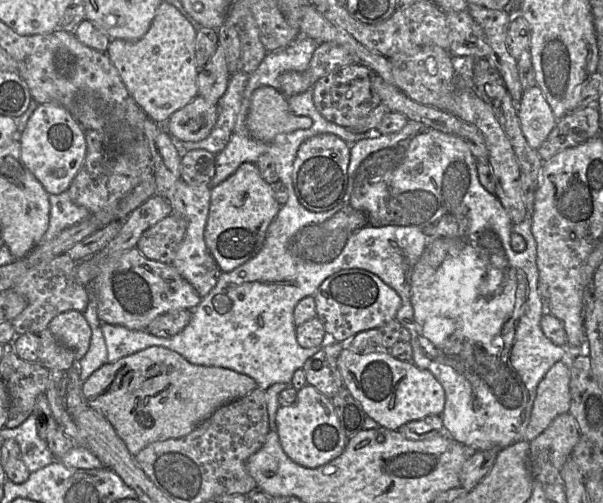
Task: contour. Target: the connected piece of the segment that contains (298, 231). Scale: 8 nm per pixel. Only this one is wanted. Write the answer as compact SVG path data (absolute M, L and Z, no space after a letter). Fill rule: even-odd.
M299 35L291 44L278 50L267 53L258 68L249 75L246 87L242 96L240 110L236 117L235 126L231 138L226 147L215 155L215 175L210 182L213 188L230 177L243 163L256 163L262 154L269 154L275 161L279 180L286 186L288 191L287 202L280 207L276 217L269 225L266 238L261 250L250 260L238 266L231 272L222 272L217 284L202 298L200 304L192 310L192 317L189 324L177 335L170 338L156 337L147 330L130 330L119 325L101 324L101 330L107 347L107 363L115 361L142 351L152 346L165 347L177 352L188 362L195 365L208 367L222 367L234 370L238 373L248 375L255 380L258 389L266 391L275 383L290 385L294 372L302 369L307 359L312 357L320 347L302 348L295 336L293 312L297 303L308 296L314 296L320 284L329 276L345 269L362 269L373 273L379 277L386 285L392 288L400 297L401 306L397 311L395 320L410 334L410 345L412 348L411 362L420 369L429 371L441 384L445 393L445 404L442 414L444 433L455 441L465 445L470 451L502 449L514 442L524 438L536 395L536 389L547 371L557 361L562 360L565 351L563 346L553 344L542 332L540 320L547 310L545 302L538 291L538 269L536 265L536 241L531 231L531 218L525 217L520 223L513 223L507 211L495 194L488 192L479 182L477 174L477 159L472 154L468 145L460 138L447 134L420 122L408 120L407 124L398 132L392 134L380 134L376 131L366 133L356 133L352 129L342 127L326 120L316 109L313 102L313 87L301 94L287 98L290 110L296 116L307 116L312 120L309 129L300 129L291 133L279 134L270 142L263 142L252 138L246 126L246 119L250 107L251 96L257 88L269 86L279 90L279 77L287 71L301 72L308 68L313 52L318 43L305 35ZM323 133L330 133L338 136L350 145L350 160L347 170L347 189L342 201L333 209L326 212L313 212L305 208L297 199L293 183L292 172L293 163L300 145L307 139ZM511 234L521 235L526 243L525 249L516 252L511 248Z

